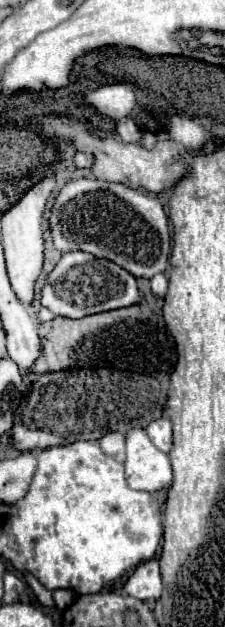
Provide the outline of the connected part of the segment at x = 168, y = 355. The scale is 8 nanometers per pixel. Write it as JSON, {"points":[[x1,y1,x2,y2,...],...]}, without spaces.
{"points":[[140,279,138,283,142,303,88,315,84,319,54,317,52,321,40,323,38,335,42,339,42,353,32,365,32,373,42,375,70,367,110,367,144,373,166,383,176,367,176,345,164,323,164,301,150,291,150,283,146,279]]}

